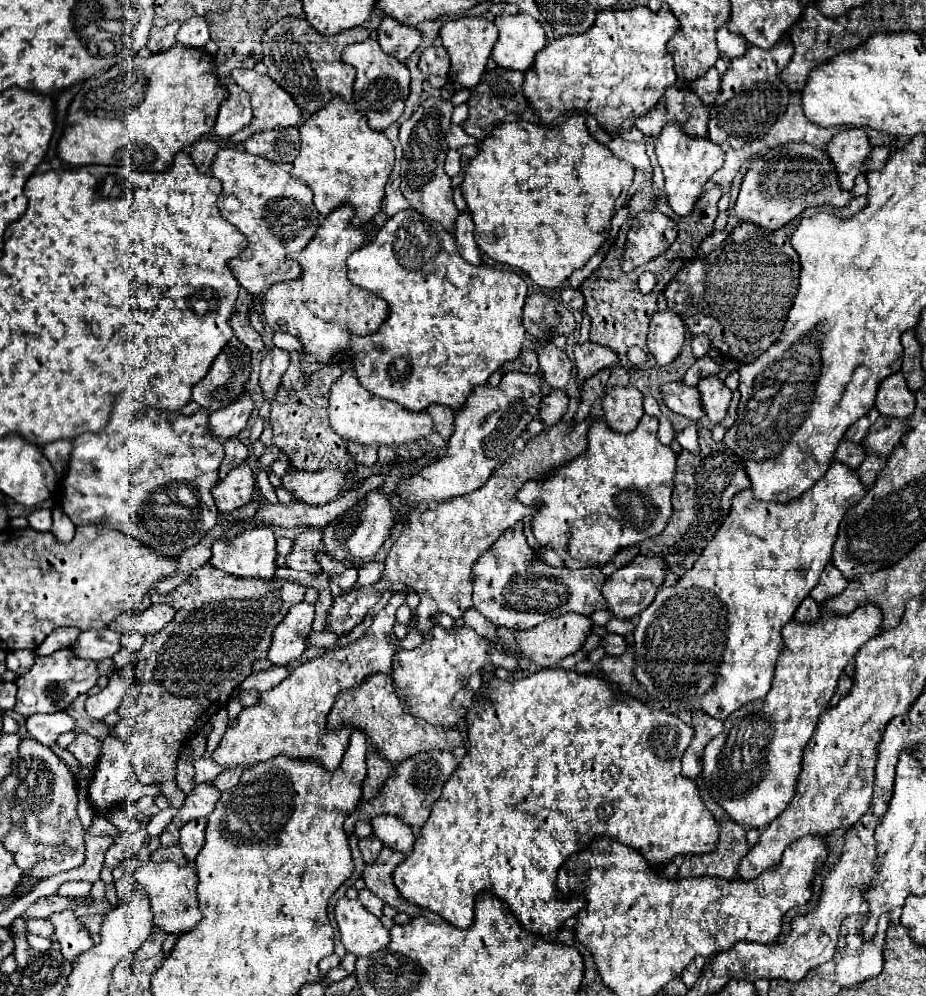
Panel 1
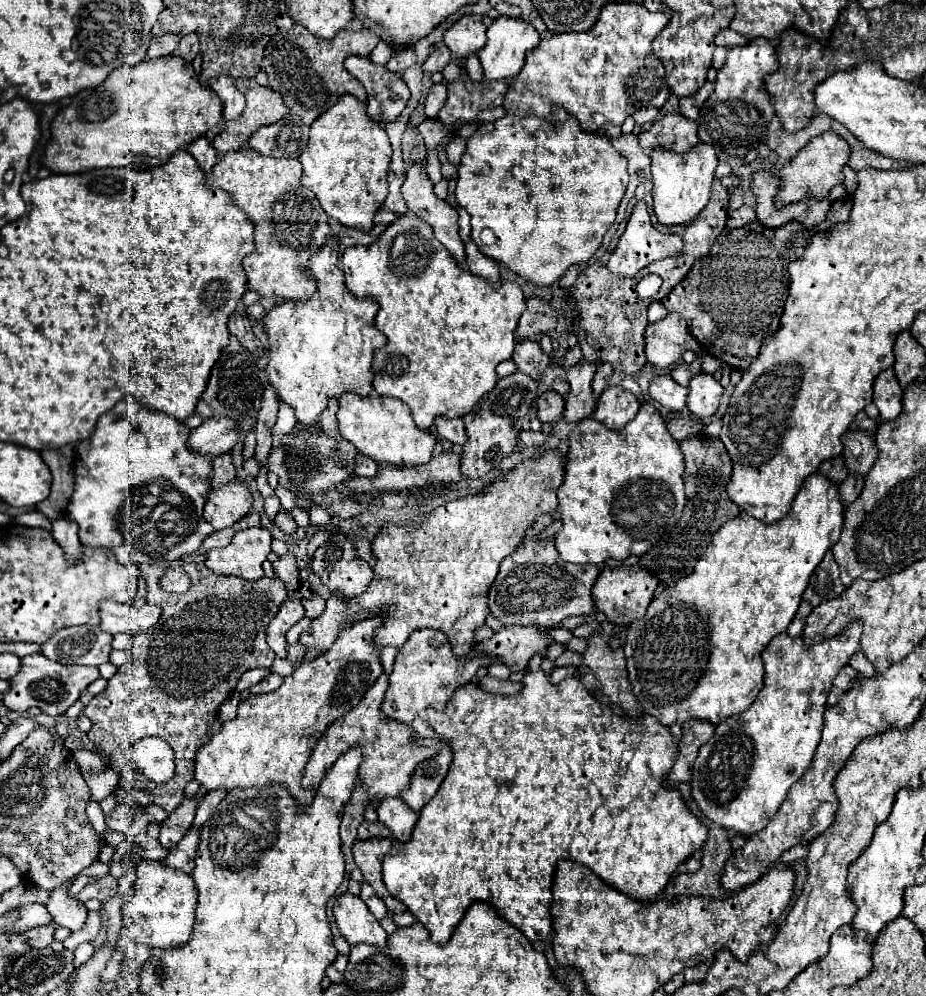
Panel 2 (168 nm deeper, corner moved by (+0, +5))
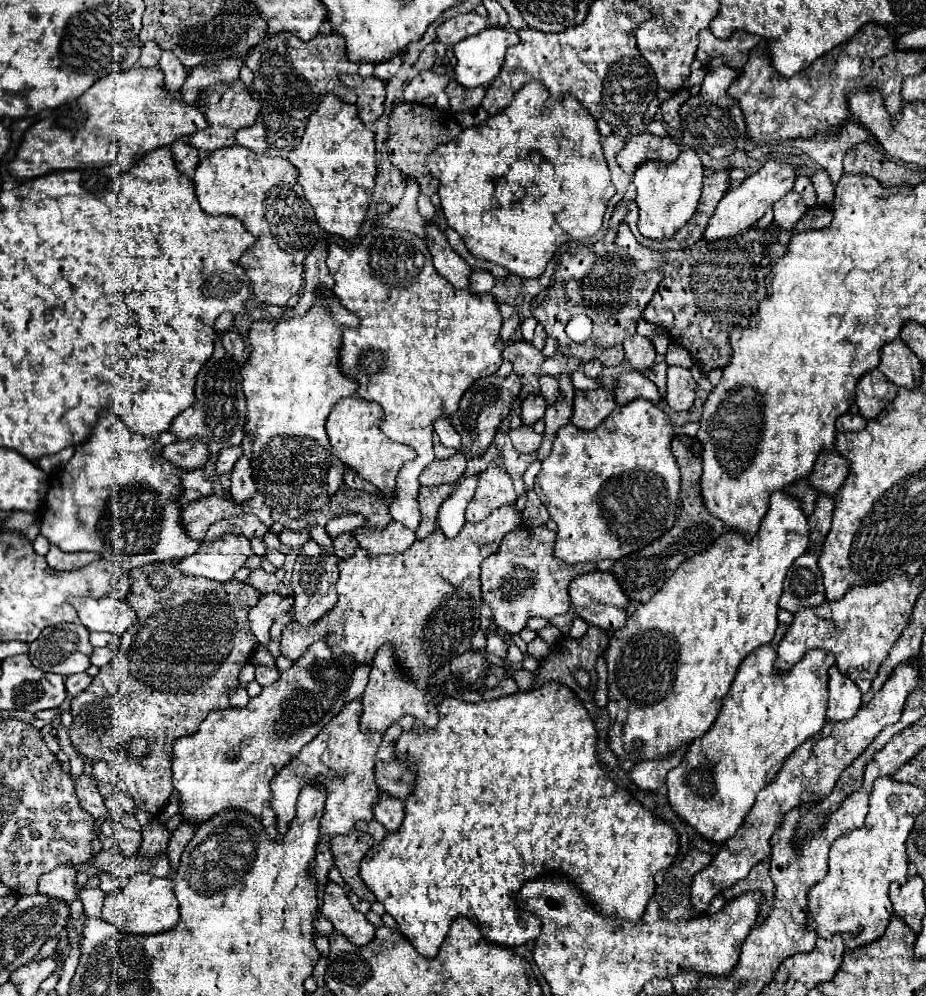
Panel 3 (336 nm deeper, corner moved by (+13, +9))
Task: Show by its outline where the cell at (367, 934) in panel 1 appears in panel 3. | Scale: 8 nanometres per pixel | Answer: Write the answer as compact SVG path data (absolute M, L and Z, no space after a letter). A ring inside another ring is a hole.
M329 882L325 888L321 914L333 922L337 932L341 932L349 942L355 942L357 946L369 944L375 934L375 926L351 906L345 890L335 882Z

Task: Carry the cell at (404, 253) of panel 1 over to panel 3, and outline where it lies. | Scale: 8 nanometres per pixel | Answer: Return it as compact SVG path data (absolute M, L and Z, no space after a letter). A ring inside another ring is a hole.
M373 228L365 242L357 248L341 248L339 244L331 244L327 266L335 278L335 296L347 310L353 310L353 314L361 318L359 330L343 332L343 348L339 358L341 370L347 378L359 382L357 392L361 398L381 402L385 410L385 422L381 424L383 434L395 442L413 446L417 452L417 458L401 468L397 476L397 494L389 506L393 520L399 520L409 530L417 530L421 522L417 506L417 478L423 468L435 460L431 442L433 420L441 416L451 416L457 410L465 390L475 380L495 374L503 362L499 344L501 312L497 298L493 294L473 294L467 288L457 290L433 268L431 254L423 238L411 232L399 232L391 228ZM419 252L425 256L425 264L421 270Z

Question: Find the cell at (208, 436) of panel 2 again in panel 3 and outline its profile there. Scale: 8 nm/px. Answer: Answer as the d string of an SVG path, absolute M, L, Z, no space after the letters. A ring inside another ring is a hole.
M189 438L189 442L177 440L163 448L163 458L167 458L179 468L195 470L195 468L205 466L205 462L209 460L209 450L205 450L205 446L197 442L197 438Z

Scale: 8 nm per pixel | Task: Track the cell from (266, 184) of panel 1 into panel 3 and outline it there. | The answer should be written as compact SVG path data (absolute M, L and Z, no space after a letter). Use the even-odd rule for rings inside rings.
M229 146L219 148L211 152L207 158L203 158L195 170L193 176L195 194L199 198L201 208L207 214L227 214L235 216L243 222L247 232L253 234L255 244L247 250L247 254L241 256L239 266L245 270L245 276L251 280L253 296L259 302L279 304L285 306L291 296L297 294L297 290L303 286L303 260L319 240L319 224L315 218L315 212L311 204L303 196L303 188L297 182L297 170L295 166L285 158L271 158L271 156L259 156L243 146Z

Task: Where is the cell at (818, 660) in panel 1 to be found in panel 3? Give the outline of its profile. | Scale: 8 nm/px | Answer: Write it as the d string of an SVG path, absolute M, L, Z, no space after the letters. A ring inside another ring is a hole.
M765 644L753 650L741 662L735 682L727 698L723 700L723 708L719 712L717 722L701 738L691 742L685 754L687 766L679 764L667 774L667 798L671 808L707 840L719 844L727 842L749 814L759 790L763 790L779 774L781 766L785 764L785 758L789 758L795 748L799 748L809 736L817 734L827 722L827 670L835 664L833 654L825 654L823 650L809 650L787 672L777 670L775 658L777 650L771 644Z

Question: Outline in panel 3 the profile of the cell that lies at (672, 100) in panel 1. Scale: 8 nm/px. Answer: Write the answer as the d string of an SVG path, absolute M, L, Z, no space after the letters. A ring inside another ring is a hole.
M649 132L635 134L627 140L623 150L617 154L617 162L625 172L633 172L645 160L673 162L679 156L679 146L671 136L653 136Z

